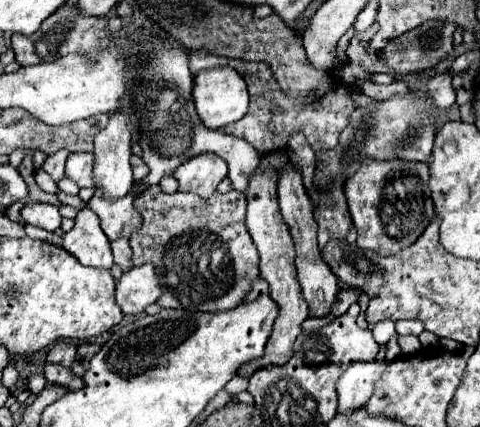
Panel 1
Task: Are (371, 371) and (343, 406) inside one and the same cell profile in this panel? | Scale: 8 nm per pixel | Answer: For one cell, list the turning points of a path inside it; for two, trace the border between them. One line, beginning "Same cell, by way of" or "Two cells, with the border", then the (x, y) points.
Same cell, by way of (349, 385)

